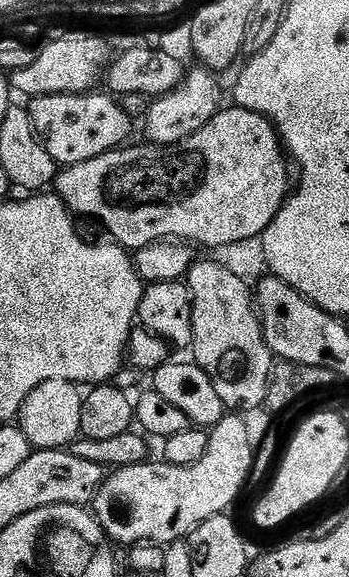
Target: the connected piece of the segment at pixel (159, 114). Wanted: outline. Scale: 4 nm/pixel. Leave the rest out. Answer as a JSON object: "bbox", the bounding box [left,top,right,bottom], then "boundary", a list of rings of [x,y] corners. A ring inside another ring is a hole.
{"bbox":[143,65,222,148],"boundary":[[[197,65],[194,68],[194,71],[186,70],[185,78],[177,86],[177,90],[156,96],[150,102],[147,113],[143,116],[145,135],[149,138],[146,140],[150,144],[170,148],[174,143],[182,143],[187,137],[199,133],[199,129],[203,129],[203,125],[207,125],[207,121],[217,115],[222,106],[218,76],[207,67]]]}

